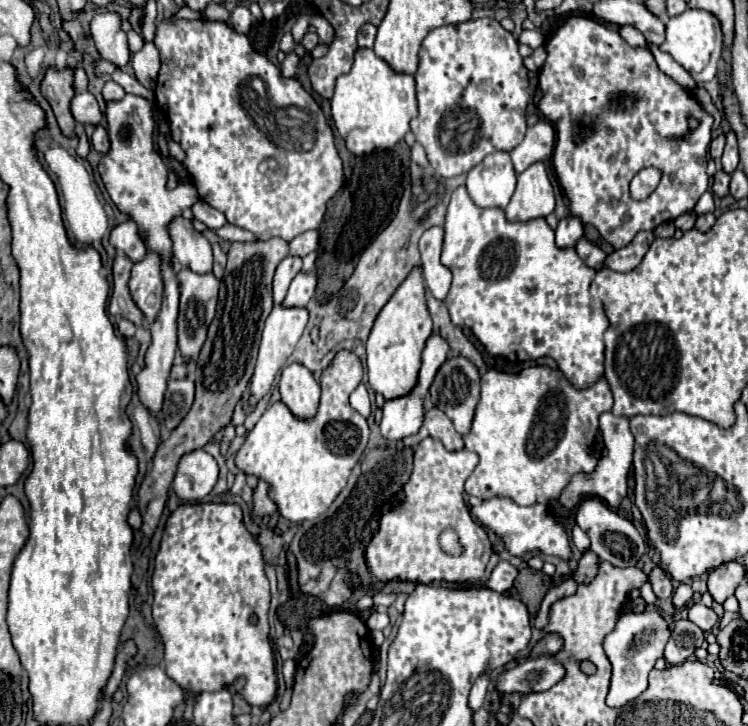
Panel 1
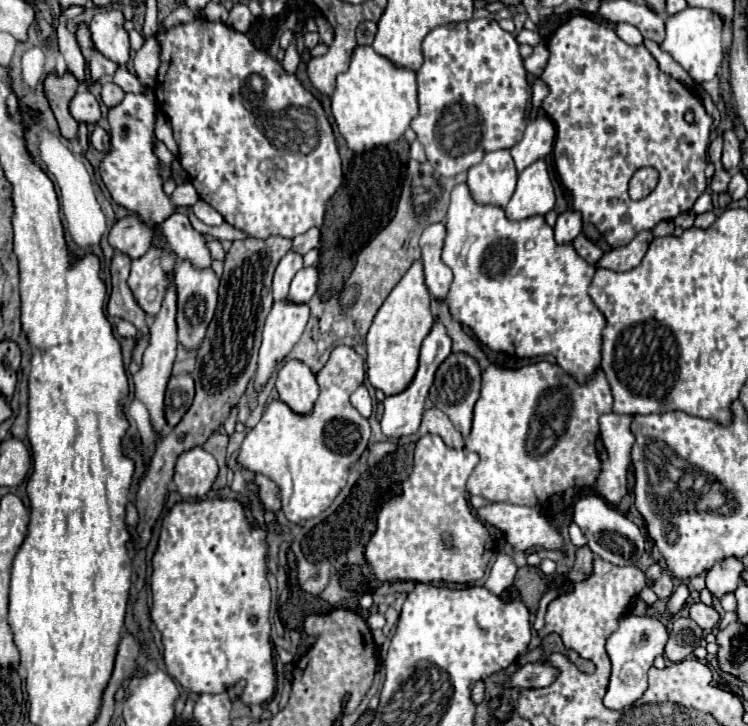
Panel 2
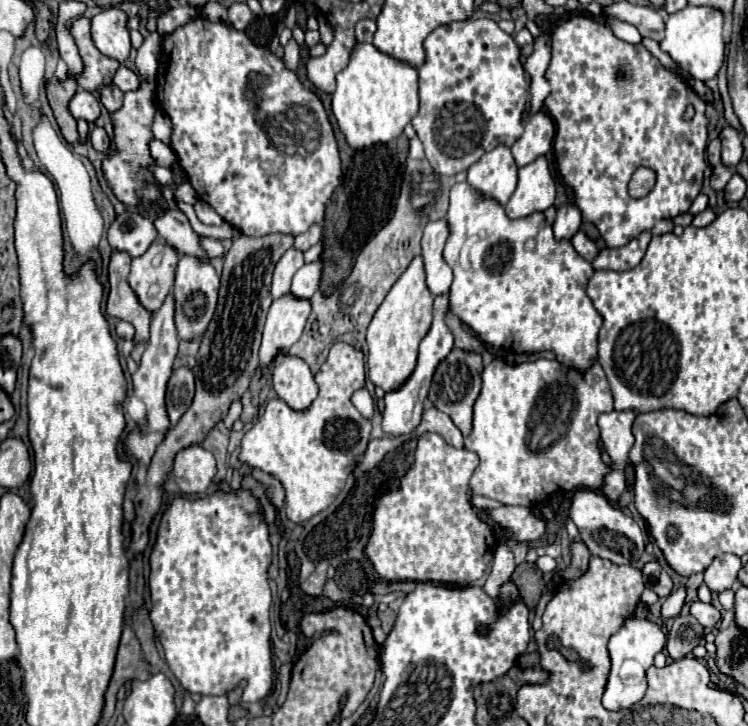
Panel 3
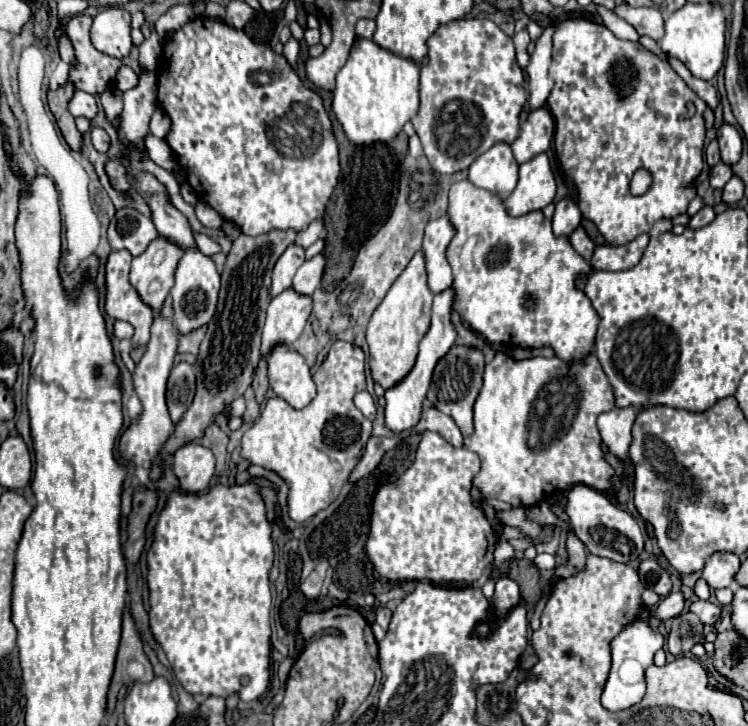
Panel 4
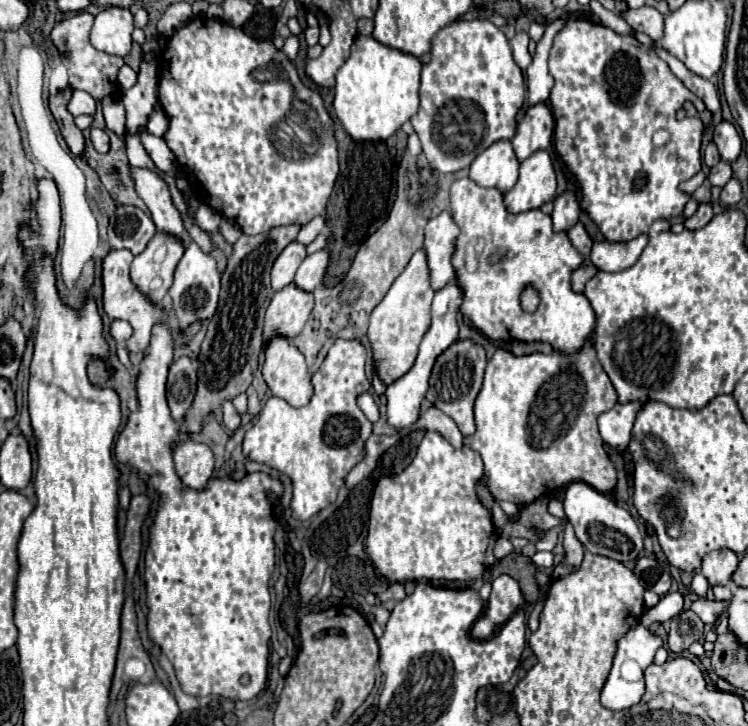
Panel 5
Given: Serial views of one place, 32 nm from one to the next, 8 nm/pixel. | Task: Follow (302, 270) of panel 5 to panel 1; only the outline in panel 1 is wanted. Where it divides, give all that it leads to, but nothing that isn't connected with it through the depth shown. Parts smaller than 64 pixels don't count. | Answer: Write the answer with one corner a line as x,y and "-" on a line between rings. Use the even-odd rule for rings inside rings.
298,272
284,298
284,306
306,306
316,290
316,272

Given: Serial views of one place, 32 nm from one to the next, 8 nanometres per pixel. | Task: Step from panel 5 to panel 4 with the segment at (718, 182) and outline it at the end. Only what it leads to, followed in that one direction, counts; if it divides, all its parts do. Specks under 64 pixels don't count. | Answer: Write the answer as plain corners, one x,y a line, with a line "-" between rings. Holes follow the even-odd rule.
724,162
710,168
710,186
712,188
724,188
724,184
732,178
732,168

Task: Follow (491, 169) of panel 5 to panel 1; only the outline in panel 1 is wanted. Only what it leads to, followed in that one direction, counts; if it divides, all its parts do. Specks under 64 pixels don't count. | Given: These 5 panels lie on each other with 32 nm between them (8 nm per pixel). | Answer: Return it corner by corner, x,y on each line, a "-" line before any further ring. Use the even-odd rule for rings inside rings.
494,152
468,172
470,198
482,206
506,208
516,188
516,170
508,152

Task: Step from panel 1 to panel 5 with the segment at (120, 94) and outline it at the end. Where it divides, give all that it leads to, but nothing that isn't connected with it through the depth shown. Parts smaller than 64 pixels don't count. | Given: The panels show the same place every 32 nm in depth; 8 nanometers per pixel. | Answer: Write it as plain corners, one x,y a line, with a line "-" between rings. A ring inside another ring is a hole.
102,100
102,112
106,120
106,128
112,130
120,140
124,140
124,122
126,112
120,100

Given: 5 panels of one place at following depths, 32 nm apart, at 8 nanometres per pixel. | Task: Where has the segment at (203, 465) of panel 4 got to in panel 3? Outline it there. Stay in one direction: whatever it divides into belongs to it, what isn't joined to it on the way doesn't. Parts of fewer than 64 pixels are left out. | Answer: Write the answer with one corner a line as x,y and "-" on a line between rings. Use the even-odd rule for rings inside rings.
192,444
182,448
172,466
172,476
182,494
202,494
212,484
216,474
216,460
214,454
200,444

